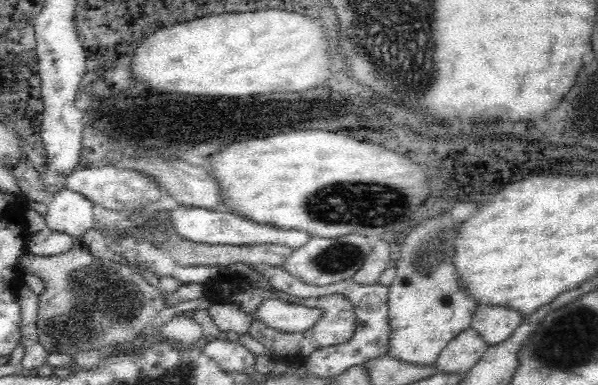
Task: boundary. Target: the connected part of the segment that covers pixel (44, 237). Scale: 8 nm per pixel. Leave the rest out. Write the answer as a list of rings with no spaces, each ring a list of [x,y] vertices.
[[[47,227],[45,230],[30,234],[25,250],[34,256],[59,256],[67,254],[77,244],[79,241],[75,241],[65,232],[57,232]]]

